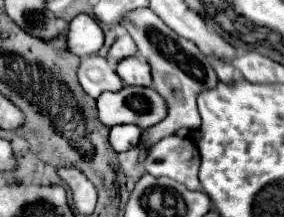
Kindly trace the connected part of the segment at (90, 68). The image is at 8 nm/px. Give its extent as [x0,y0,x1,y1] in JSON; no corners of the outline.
[78,55,124,97]

